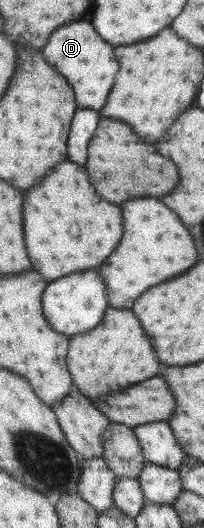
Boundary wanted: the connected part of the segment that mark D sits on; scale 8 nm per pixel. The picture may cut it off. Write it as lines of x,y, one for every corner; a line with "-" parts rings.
71,22
59,26
59,30
51,34
51,42
47,42
43,54
51,58
51,66
59,66
59,72
71,78
71,86
75,86
75,96
79,98
81,108
93,108
99,112
105,106
107,94
113,88
115,74
119,70
119,62
115,60
113,46
101,40
89,22

